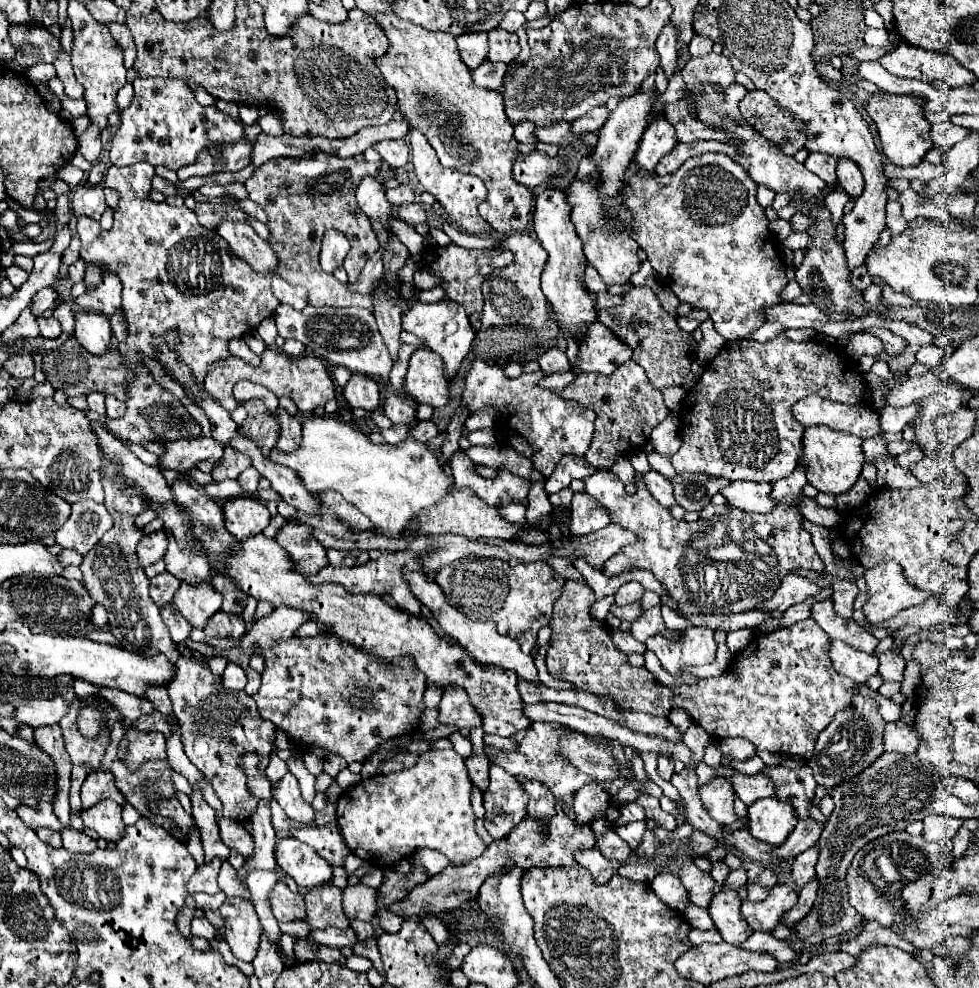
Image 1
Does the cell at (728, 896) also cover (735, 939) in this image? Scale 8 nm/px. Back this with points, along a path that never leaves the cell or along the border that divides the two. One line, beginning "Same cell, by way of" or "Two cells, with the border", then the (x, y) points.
Same cell, by way of (733, 904), (723, 923)

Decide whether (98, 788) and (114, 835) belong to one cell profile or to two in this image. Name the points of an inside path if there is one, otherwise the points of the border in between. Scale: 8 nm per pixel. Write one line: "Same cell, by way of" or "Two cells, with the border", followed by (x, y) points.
Two cells, with the border (84, 809), (89, 809), (90, 807), (92, 807), (92, 805), (96, 805), (96, 803), (105, 800), (112, 800), (115, 801), (117, 804), (122, 805)

